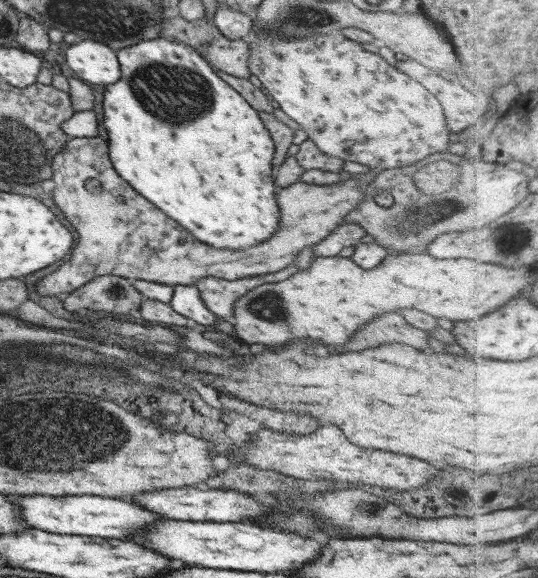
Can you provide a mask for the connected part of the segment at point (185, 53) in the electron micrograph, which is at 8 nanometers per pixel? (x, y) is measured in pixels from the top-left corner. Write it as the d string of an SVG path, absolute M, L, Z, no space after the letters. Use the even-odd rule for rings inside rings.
M159 37L141 41L133 47L121 49L116 53L120 63L121 78L116 83L107 86L103 98L104 125L107 130L110 160L116 172L127 183L141 193L145 199L155 203L165 215L175 219L178 225L185 228L197 241L213 246L217 249L234 249L241 251L249 249L262 241L267 241L279 229L280 209L277 203L276 190L278 189L273 178L272 161L275 155L275 144L269 130L265 127L258 111L237 92L230 87L209 66L207 60L191 45Z

